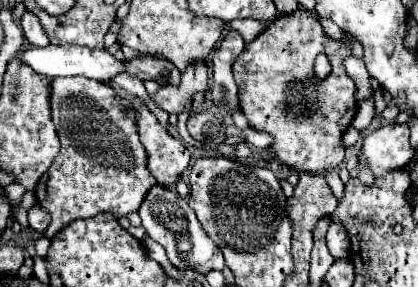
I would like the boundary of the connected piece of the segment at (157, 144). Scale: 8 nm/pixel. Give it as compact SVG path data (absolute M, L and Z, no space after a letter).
M136 97L136 99L120 99L122 107L126 111L132 111L134 117L136 117L136 127L138 127L138 135L140 135L140 143L144 145L146 149L146 155L148 155L148 171L152 173L152 177L158 181L158 185L162 187L172 187L178 183L180 175L188 169L190 165L190 151L180 143L176 141L174 137L170 137L166 133L166 129L158 123L158 119L154 117L154 113L148 111L148 107Z

